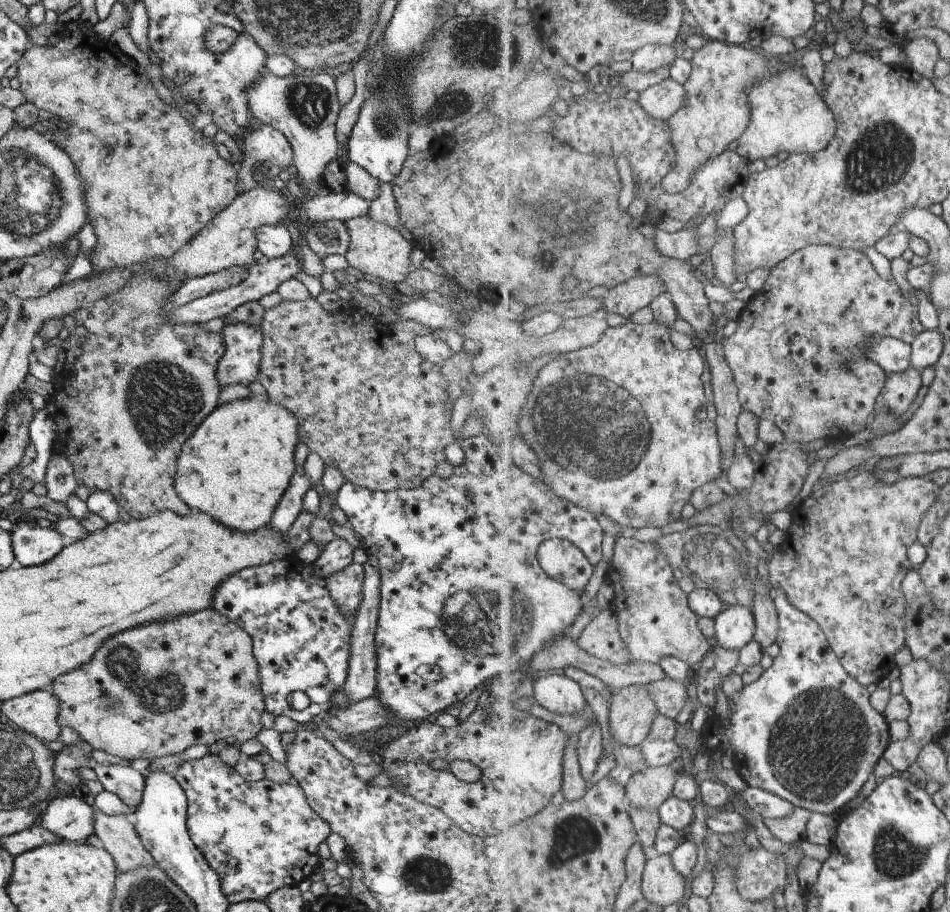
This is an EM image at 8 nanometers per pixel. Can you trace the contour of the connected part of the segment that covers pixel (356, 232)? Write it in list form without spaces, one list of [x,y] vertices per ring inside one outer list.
[[[365,215],[355,217],[346,223],[350,241],[344,257],[348,266],[359,270],[361,276],[365,278],[369,276],[392,291],[403,288],[404,279],[412,270],[409,254],[414,247],[413,242],[405,240],[395,228],[371,220]]]

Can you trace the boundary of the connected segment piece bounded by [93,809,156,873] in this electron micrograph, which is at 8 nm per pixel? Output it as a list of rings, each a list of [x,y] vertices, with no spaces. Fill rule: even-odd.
[[[94,809],[94,832],[115,863],[117,872],[153,867],[156,862],[141,844],[131,816],[106,815]]]

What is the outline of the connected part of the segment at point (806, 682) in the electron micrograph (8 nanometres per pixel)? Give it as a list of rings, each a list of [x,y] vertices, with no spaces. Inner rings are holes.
[[[777,588],[773,593],[773,600],[775,600],[776,609],[778,610],[780,631],[776,642],[780,647],[779,654],[774,658],[774,663],[761,675],[761,678],[750,685],[744,685],[742,689],[733,695],[735,701],[731,704],[730,725],[724,730],[725,748],[727,744],[730,745],[733,756],[739,762],[738,774],[751,787],[759,787],[766,791],[772,792],[781,798],[792,802],[795,807],[803,807],[822,814],[833,814],[839,808],[843,808],[846,804],[851,803],[857,798],[863,784],[869,780],[873,774],[879,758],[884,756],[884,752],[888,749],[892,736],[890,735],[889,722],[886,716],[879,712],[872,703],[869,690],[863,686],[855,677],[845,670],[841,664],[840,658],[835,654],[832,646],[829,644],[825,631],[802,610],[793,606],[787,598],[785,591]]]

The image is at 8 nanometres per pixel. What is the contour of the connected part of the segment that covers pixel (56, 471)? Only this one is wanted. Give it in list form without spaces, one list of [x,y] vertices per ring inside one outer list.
[[[51,454],[45,467],[46,495],[55,502],[64,502],[78,485],[70,462],[61,454]]]

